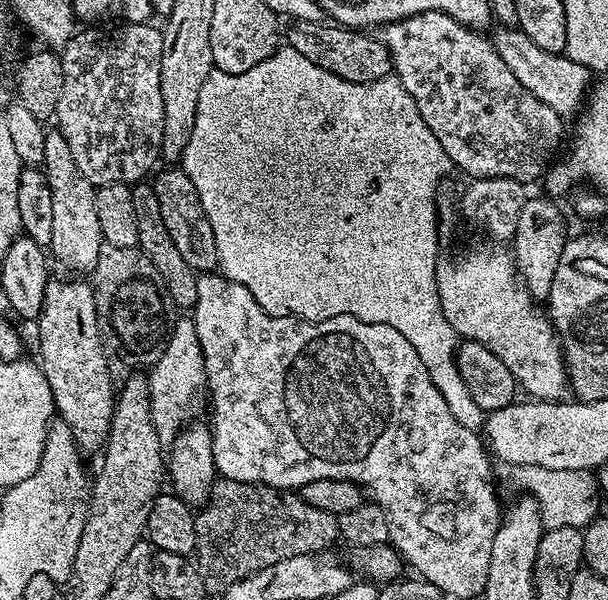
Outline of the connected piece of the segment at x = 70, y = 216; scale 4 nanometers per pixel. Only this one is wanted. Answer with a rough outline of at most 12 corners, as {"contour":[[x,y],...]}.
{"contour":[[47,131],[41,165],[53,193],[50,254],[79,277],[104,244],[97,188],[69,142]]}

